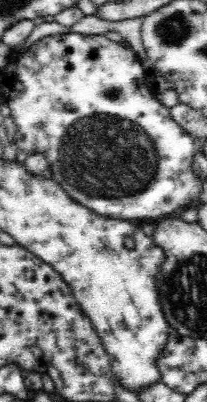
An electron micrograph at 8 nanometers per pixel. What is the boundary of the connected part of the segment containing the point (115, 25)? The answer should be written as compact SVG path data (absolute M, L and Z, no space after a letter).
M83 16L77 24L73 26L61 26L59 22L45 22L41 26L35 26L35 30L31 32L31 36L27 38L25 46L21 48L21 52L25 52L31 44L35 44L37 40L45 38L45 36L57 36L57 34L69 34L69 32L77 32L83 36L105 36L109 32L117 32L121 34L129 46L133 48L133 54L137 54L139 58L149 58L145 54L143 48L143 38L141 38L141 30L143 30L143 18L129 18L129 20L105 20L99 16Z

